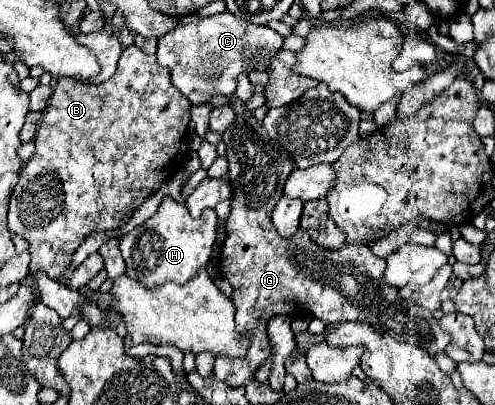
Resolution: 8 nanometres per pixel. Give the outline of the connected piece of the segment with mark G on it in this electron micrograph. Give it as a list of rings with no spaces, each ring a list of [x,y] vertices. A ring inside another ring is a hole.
[[[236,118],[234,124],[222,134],[222,142],[226,144],[226,160],[228,160],[228,176],[232,184],[232,212],[226,220],[226,240],[222,244],[222,254],[220,254],[220,268],[222,276],[230,282],[232,296],[230,300],[234,302],[236,308],[236,328],[240,328],[242,334],[250,334],[250,348],[246,350],[246,356],[242,360],[230,360],[226,356],[216,356],[224,358],[224,362],[214,362],[214,376],[224,380],[230,386],[246,386],[252,382],[256,370],[264,364],[264,360],[270,356],[270,344],[266,336],[266,324],[270,318],[278,314],[288,314],[288,316],[298,316],[298,314],[308,314],[314,318],[320,318],[324,324],[338,324],[338,322],[360,322],[368,324],[378,332],[392,334],[396,340],[402,342],[412,342],[420,344],[430,356],[436,352],[444,352],[450,336],[444,332],[438,324],[438,320],[424,308],[416,306],[414,302],[406,302],[398,296],[398,288],[390,288],[382,280],[382,272],[386,268],[386,262],[382,258],[376,258],[370,248],[362,244],[348,244],[338,250],[326,250],[318,246],[316,242],[310,240],[306,230],[298,230],[292,238],[282,238],[276,234],[272,226],[272,210],[276,202],[282,198],[284,182],[292,172],[292,162],[286,152],[280,148],[270,146],[264,142],[254,128],[244,122],[242,118]]]

